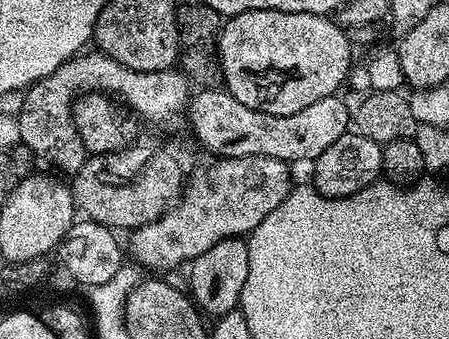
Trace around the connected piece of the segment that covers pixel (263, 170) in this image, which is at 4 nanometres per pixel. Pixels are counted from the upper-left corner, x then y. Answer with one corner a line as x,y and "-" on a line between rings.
245,156
235,160
218,158
213,162
207,172
191,180
189,177
188,187
175,207
156,222
148,222
129,233
128,256
139,269
151,268
154,271
151,273
158,274
161,268
178,268
181,264
183,267
224,238
249,237
254,228
288,198
292,181
291,165
287,161

